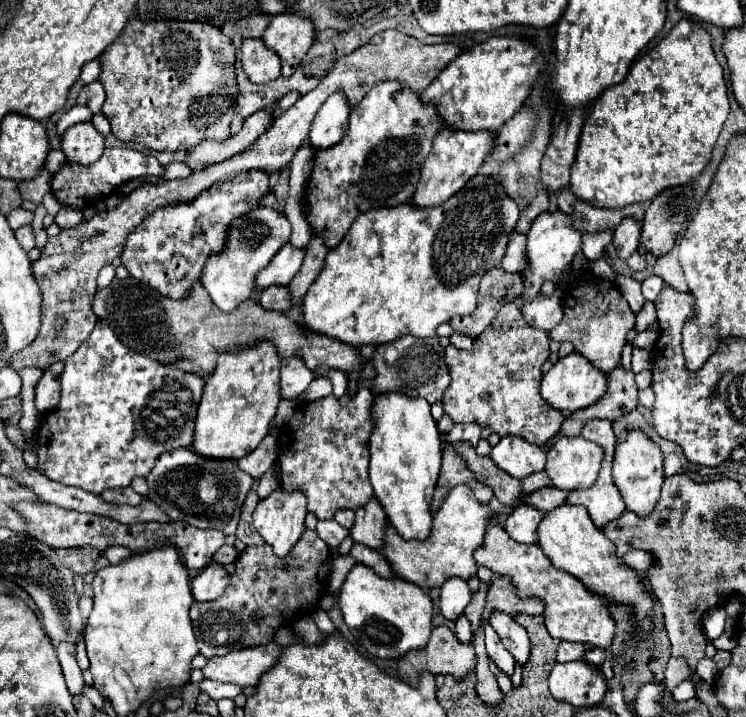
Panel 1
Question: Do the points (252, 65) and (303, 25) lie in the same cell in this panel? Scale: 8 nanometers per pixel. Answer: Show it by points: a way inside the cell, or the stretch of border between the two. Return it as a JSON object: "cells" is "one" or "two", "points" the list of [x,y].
{"cells":"two","points":[[261,38],[265,47],[274,51],[274,54],[277,54],[281,60],[281,76]]}

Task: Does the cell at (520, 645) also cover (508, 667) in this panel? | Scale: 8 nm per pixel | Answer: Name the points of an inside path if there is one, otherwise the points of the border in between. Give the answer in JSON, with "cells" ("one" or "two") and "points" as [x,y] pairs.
{"cells":"two","points":[[489,625],[493,626],[503,645],[515,658],[517,665]]}

